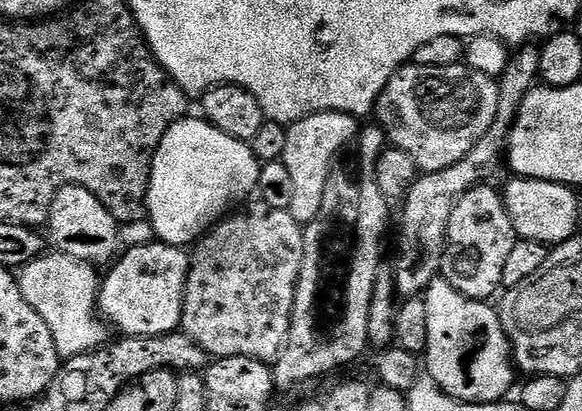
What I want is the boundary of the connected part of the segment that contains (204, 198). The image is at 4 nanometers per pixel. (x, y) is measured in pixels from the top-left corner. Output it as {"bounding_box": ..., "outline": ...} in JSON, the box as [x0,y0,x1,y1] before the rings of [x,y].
{"bounding_box":[146,118,261,249],"outline":[[[185,118],[174,122],[162,138],[158,150],[152,159],[152,173],[148,183],[146,201],[146,219],[156,231],[156,240],[168,244],[171,248],[187,249],[217,223],[229,211],[231,204],[244,200],[257,191],[260,182],[261,161],[252,153],[251,143],[230,138],[222,134],[213,124],[203,118]]]}

